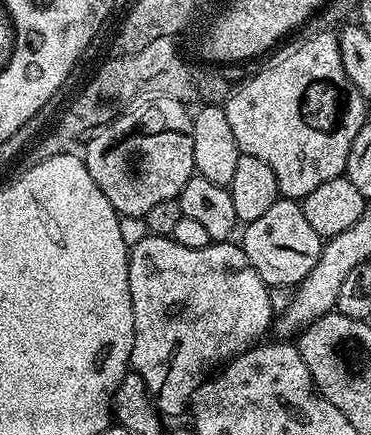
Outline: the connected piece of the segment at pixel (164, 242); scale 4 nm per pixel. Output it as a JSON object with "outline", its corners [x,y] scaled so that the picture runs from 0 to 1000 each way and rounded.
{"outline":[[[394,540],[350,568],[345,644],[361,710],[361,793],[353,841],[394,876],[434,956],[509,943],[518,908],[574,848],[693,795],[701,768],[739,743],[722,653],[695,637],[655,566],[625,554],[574,554],[544,572],[501,572],[447,540]]]}

